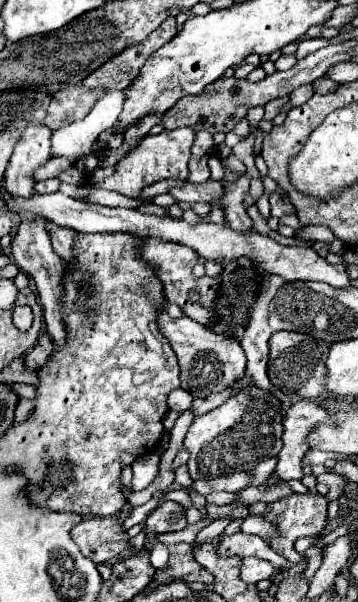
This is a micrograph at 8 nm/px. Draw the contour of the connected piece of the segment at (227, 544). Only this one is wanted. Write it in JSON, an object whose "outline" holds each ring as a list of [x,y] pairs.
{"outline":[[[236,533],[232,537],[224,535],[222,541],[220,541],[220,547],[218,547],[218,555],[220,557],[228,557],[228,555],[248,557],[248,555],[254,555],[254,557],[270,561],[274,565],[274,569],[290,569],[290,567],[294,567],[290,561],[284,561],[282,555],[272,551],[266,541],[262,541],[256,535],[246,535],[246,533]]]}

